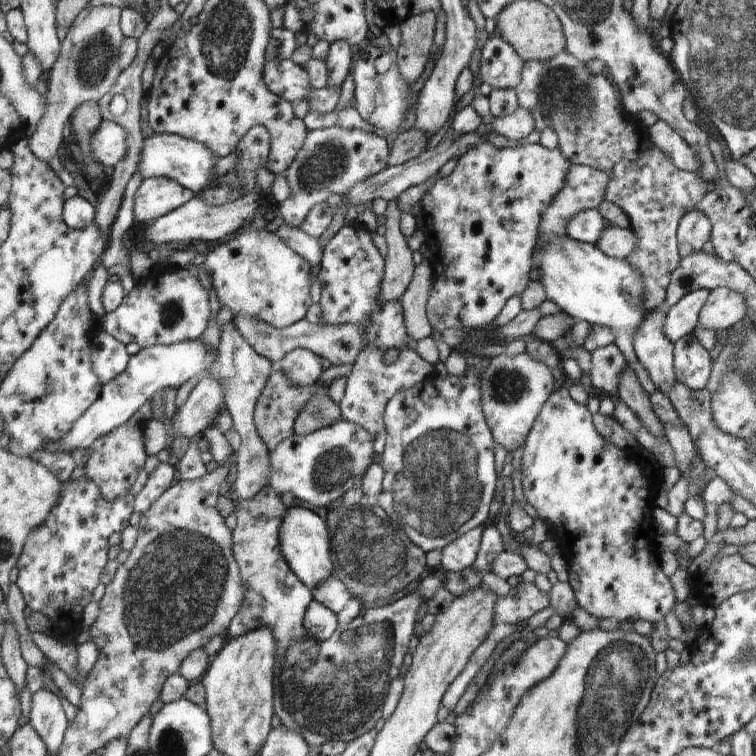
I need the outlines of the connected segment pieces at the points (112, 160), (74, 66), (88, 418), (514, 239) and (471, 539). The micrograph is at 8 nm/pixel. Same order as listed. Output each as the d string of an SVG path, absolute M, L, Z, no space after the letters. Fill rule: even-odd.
M105 119L92 140L92 146L96 158L112 170L128 156L128 130L118 122Z
M99 6L88 8L80 13L70 34L63 40L63 52L59 61L48 75L48 108L42 124L31 137L34 154L46 162L52 162L65 143L62 130L67 122L84 102L100 102L118 82L124 68L120 66L120 54L126 35L122 30L122 18L125 10L120 6Z
M186 340L173 345L156 345L141 349L133 356L127 372L105 384L100 400L92 405L84 417L64 436L64 440L59 443L61 451L72 454L75 450L93 447L98 439L128 424L132 416L136 416L144 408L144 404L152 401L160 390L178 389L192 376L206 374L214 358L216 349L208 350L200 340Z
M489 141L480 142L459 158L450 175L440 178L428 189L421 208L426 220L424 233L428 238L434 236L438 242L438 250L430 256L434 279L426 304L433 329L455 328L466 333L493 329L507 302L527 290L532 281L532 256L539 238L542 212L564 188L570 165L558 147L546 150L540 143L520 143L512 148L496 148ZM442 304L448 308L445 315L436 313Z
M478 526L444 546L440 561L442 572L460 572L475 564L483 540L484 527Z

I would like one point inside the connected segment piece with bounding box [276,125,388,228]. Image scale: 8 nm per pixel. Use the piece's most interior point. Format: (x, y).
(333, 160)

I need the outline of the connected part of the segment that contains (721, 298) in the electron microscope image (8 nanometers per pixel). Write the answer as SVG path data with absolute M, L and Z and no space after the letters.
M719 287L709 291L708 298L698 314L696 328L704 330L732 329L748 315L747 302L735 290Z

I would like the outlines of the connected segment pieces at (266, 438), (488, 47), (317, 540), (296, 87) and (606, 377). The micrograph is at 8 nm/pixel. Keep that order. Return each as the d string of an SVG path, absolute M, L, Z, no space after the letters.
M280 367L272 371L268 382L266 382L266 386L264 386L258 397L253 414L258 434L269 451L276 449L283 441L286 441L287 438L295 434L295 419L299 418L300 410L303 410L304 406L307 406L312 394L316 390L320 390L320 388L322 386L316 386L316 383L308 386L308 388L294 386L286 378L286 374L282 372Z
M496 32L486 40L479 64L482 83L490 84L492 89L513 89L520 84L523 59Z
M292 506L286 516L283 524L280 526L280 550L282 556L286 558L288 566L295 571L296 576L311 590L318 588L319 584L325 582L335 570L335 562L331 557L331 533L330 528L326 528L324 520L312 510L296 508Z
M271 59L264 66L264 82L280 98L297 104L310 94L306 69L291 59Z
M613 342L608 346L596 348L591 352L591 381L588 385L617 399L620 376L627 366L626 358Z

